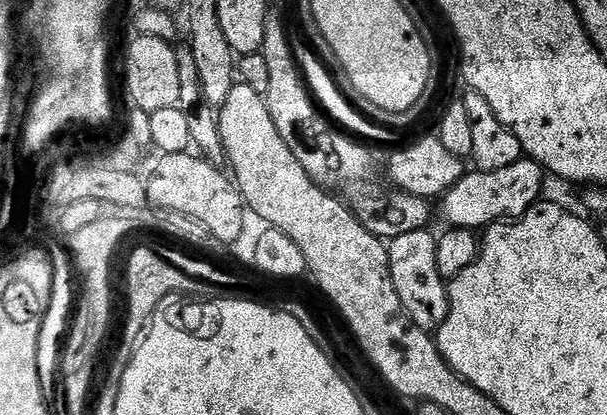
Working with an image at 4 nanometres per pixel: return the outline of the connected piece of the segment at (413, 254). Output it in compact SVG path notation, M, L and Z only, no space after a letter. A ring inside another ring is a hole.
M427 229L413 230L407 235L389 241L391 255L391 278L397 291L397 299L401 299L401 307L425 332L434 334L445 323L449 315L449 299L447 298L448 282L437 271L437 237Z

